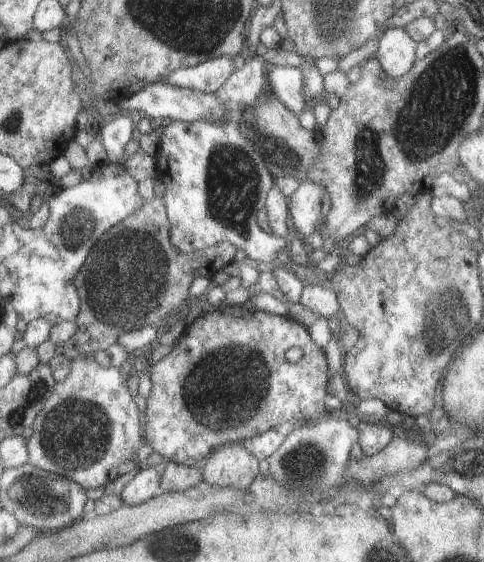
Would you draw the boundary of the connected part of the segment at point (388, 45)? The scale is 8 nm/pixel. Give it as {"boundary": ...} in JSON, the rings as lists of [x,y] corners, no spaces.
{"boundary":[[[386,28],[372,55],[386,75],[397,78],[404,75],[414,63],[415,41],[403,28]]]}

